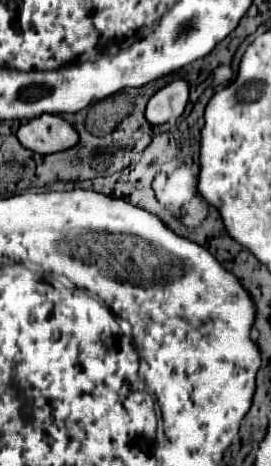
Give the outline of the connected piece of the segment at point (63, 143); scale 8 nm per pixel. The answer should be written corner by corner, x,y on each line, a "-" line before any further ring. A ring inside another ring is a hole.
40,116
22,124
16,132
24,148
38,154
54,154
72,148
78,142
76,130
60,116

